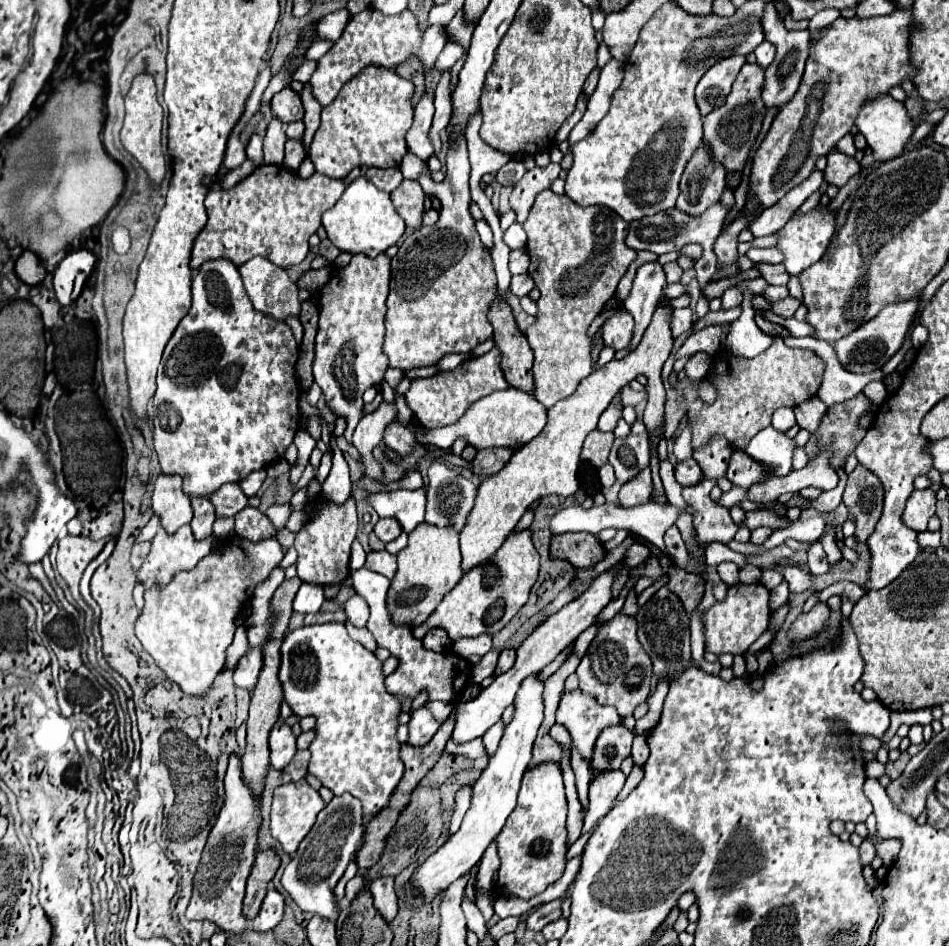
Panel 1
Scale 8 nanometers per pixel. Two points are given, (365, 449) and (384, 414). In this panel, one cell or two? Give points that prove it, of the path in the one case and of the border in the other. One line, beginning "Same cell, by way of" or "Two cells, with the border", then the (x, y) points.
Same cell, by way of (372, 431)

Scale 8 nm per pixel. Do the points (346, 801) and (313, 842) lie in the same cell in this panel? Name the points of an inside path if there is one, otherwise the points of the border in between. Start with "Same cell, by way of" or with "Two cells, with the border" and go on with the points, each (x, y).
Same cell, by way of (331, 821)

